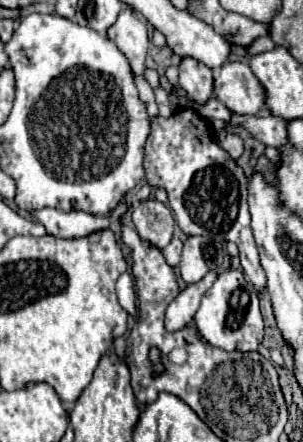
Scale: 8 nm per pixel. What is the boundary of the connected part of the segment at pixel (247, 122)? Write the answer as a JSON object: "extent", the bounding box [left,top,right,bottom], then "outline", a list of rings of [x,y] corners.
{"extent":[229,113,287,147],"outline":[[[231,113],[229,125],[243,127],[251,137],[261,141],[263,145],[281,147],[287,143],[287,131],[285,131],[285,119],[277,115],[269,117],[255,117],[255,115],[237,115]]]}

